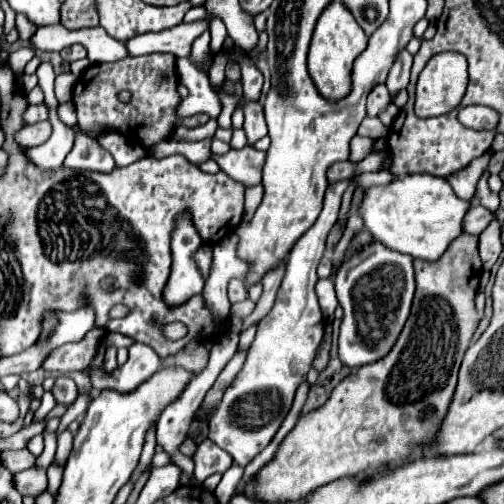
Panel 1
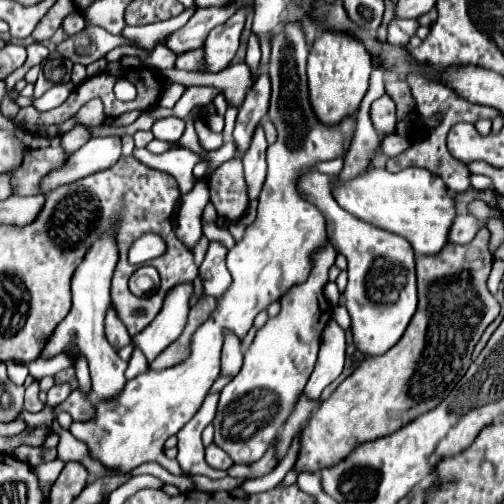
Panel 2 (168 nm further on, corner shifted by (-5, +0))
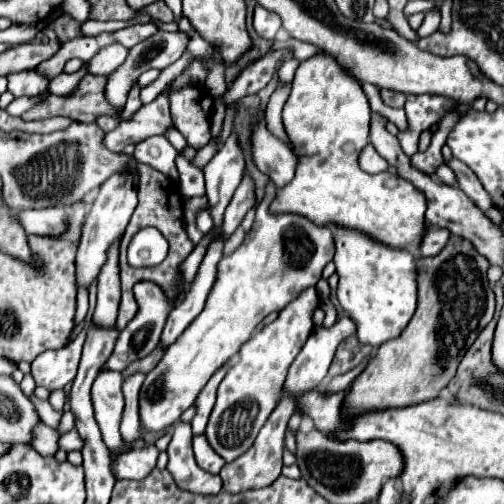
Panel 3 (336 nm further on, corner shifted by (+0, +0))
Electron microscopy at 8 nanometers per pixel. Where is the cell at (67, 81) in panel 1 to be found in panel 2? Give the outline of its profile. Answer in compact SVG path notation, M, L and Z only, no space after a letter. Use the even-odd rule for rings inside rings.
M68 82L68 84L56 84L56 86L52 86L48 92L44 92L40 98L34 98L34 100L32 100L32 106L34 106L36 110L40 110L40 112L52 110L52 108L60 106L60 104L68 98L68 94L70 94L72 90L74 90L74 84L72 84L72 82Z

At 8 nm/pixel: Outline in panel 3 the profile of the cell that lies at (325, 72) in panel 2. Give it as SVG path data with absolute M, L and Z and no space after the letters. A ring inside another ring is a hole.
M319 52L301 62L295 72L289 100L283 108L283 124L299 156L299 166L295 178L285 188L277 190L271 212L295 212L321 226L339 224L345 228L357 228L391 248L419 248L423 242L423 234L427 232L427 200L423 192L393 172L367 174L357 164L361 148L369 142L369 120L371 108L361 80L347 72L333 56Z

